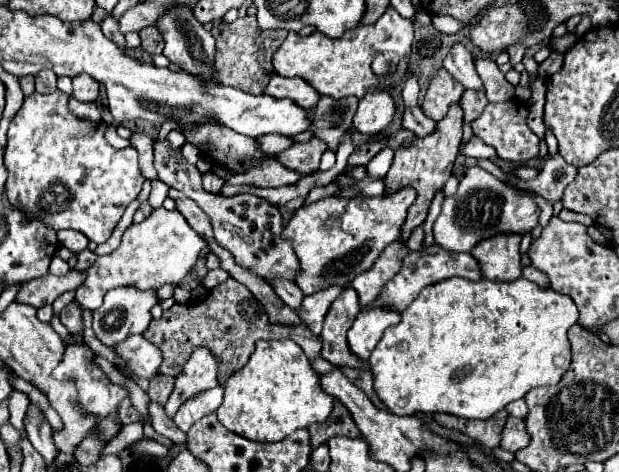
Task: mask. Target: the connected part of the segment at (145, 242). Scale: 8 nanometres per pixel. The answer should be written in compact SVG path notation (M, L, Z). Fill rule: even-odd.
M163 207L153 209L153 213L143 223L133 223L121 239L121 245L103 257L97 257L95 263L83 271L87 277L75 289L75 301L81 309L95 311L101 307L103 297L109 289L115 287L137 287L141 291L159 289L167 283L179 283L195 265L201 249L207 243L195 235L195 231L187 225L185 217L175 211L167 211Z

